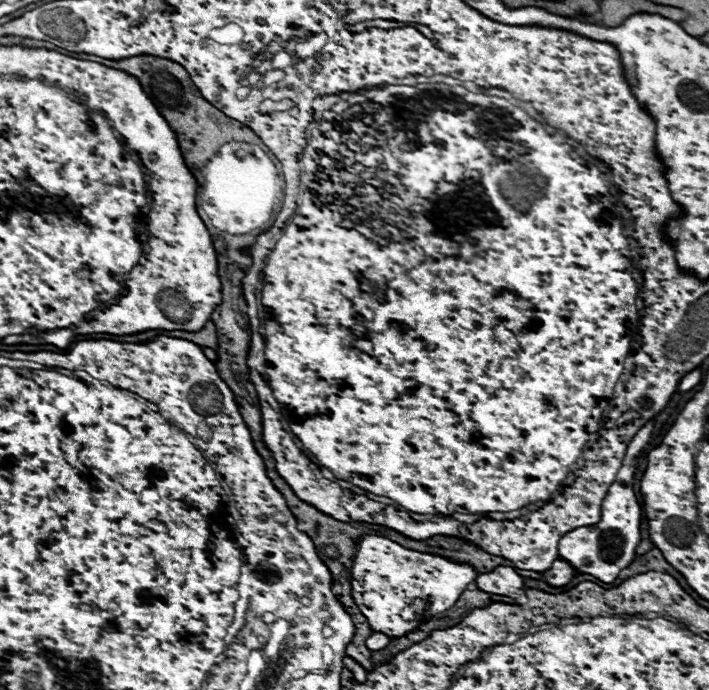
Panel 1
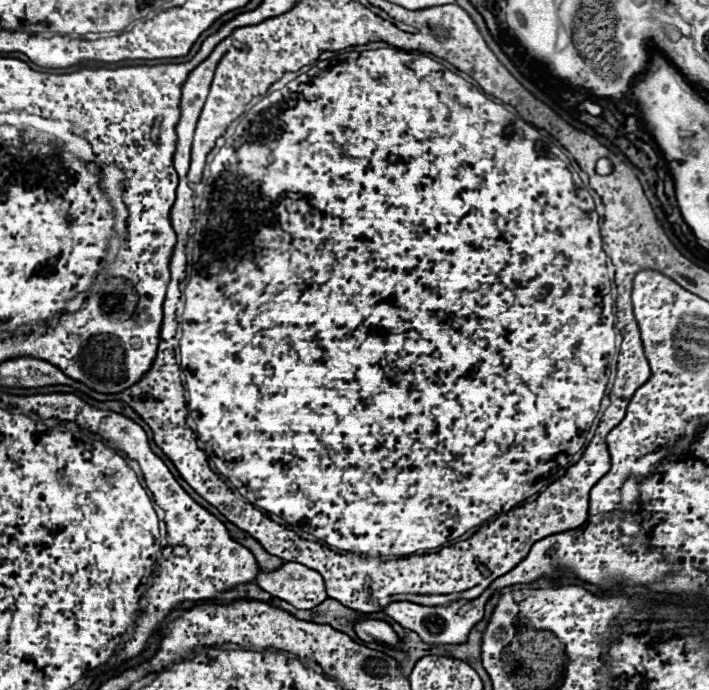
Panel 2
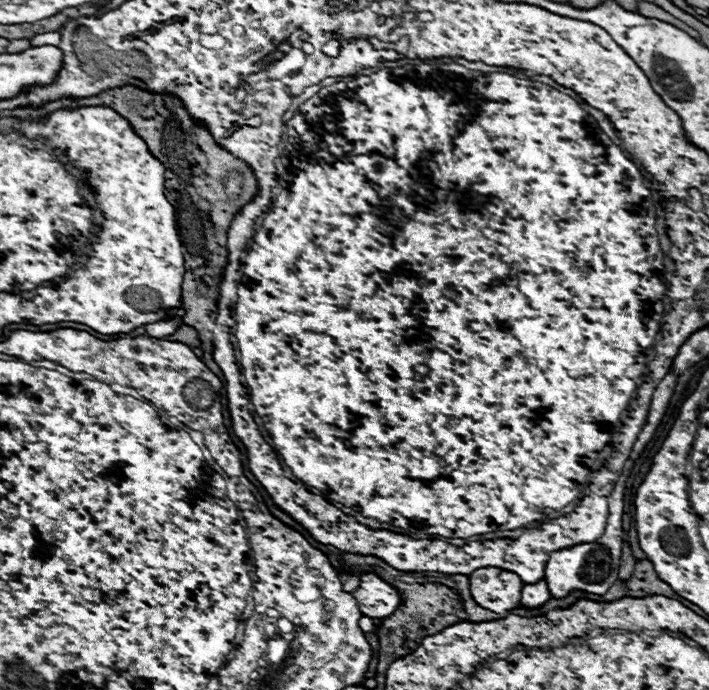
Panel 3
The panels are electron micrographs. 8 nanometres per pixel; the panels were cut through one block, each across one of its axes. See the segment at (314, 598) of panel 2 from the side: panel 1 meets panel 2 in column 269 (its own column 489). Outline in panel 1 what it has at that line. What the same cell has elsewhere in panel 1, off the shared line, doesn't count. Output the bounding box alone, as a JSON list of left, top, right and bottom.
[476,566,524,598]

